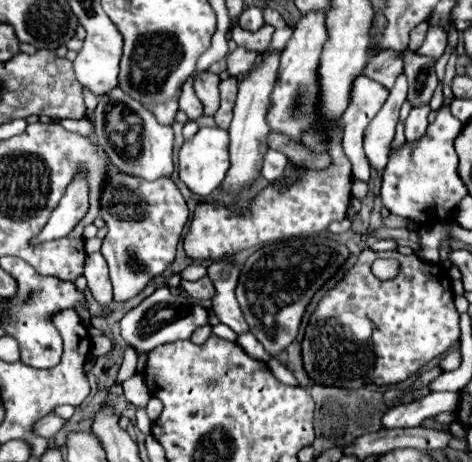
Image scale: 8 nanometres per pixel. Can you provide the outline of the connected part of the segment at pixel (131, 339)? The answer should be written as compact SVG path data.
M166 285L156 289L138 307L128 311L124 315L124 319L120 321L122 337L136 351L152 351L154 347L162 345L162 343L170 343L170 341L178 341L178 339L188 339L198 327L204 327L204 325L210 325L208 309L202 303L196 303L190 297L172 295Z

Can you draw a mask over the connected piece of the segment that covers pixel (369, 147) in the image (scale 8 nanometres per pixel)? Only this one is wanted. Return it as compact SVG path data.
M400 75L400 81L396 81L394 89L390 91L384 107L378 111L378 115L370 121L370 125L364 131L364 153L372 169L382 171L388 163L388 145L394 139L394 129L398 123L398 113L406 97L406 77Z

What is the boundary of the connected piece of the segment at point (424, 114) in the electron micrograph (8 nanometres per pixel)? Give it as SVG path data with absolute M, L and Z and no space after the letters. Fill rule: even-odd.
M418 105L410 111L406 119L406 139L408 141L416 141L420 139L420 135L424 135L428 127L428 113L430 113L430 105Z

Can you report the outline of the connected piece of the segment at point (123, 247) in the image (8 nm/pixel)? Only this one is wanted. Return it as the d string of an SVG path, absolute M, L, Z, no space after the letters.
M112 167L112 179L102 199L102 219L108 225L108 235L102 243L102 255L110 267L110 281L114 287L114 301L126 303L176 259L176 245L188 221L188 207L172 179L158 179L148 183L120 175Z

